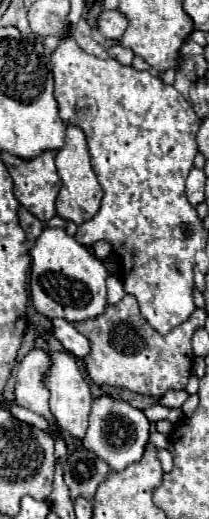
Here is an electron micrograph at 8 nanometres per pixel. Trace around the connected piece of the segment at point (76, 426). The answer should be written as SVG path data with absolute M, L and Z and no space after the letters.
M50 352L50 368L44 372L44 384L50 390L50 412L56 418L56 422L74 438L84 438L88 428L92 394L86 376L80 372L76 364L76 358L68 352Z

